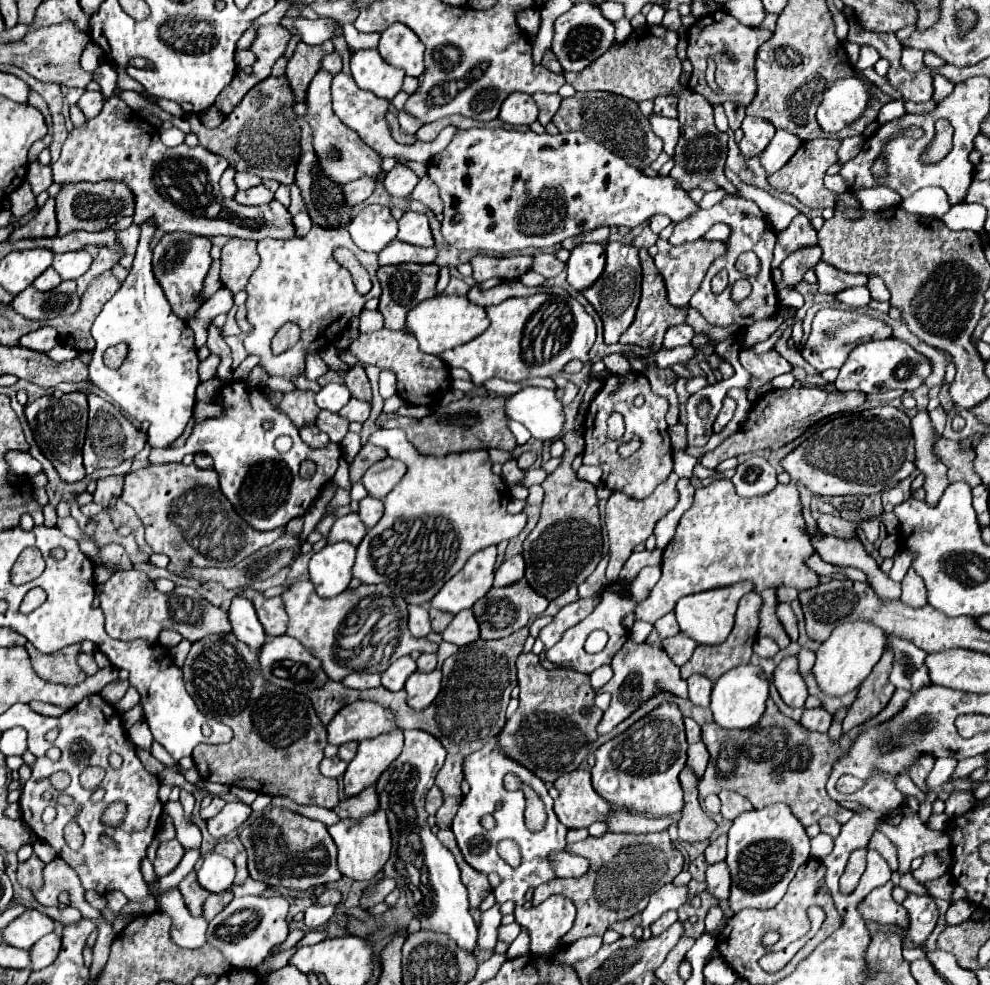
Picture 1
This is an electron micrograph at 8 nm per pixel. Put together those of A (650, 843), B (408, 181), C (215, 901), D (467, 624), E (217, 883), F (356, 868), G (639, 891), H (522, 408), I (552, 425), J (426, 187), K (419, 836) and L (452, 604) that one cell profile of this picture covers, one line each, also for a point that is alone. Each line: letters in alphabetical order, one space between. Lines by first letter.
A G
B
C
D
E
F
H I
J
K
L

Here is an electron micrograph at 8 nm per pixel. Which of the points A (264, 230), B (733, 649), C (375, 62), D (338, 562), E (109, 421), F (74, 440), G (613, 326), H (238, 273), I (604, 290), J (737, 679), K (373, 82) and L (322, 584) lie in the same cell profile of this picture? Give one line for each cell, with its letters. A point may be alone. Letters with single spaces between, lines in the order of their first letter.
A
B
C K
D L
E
F
G I
H
J

